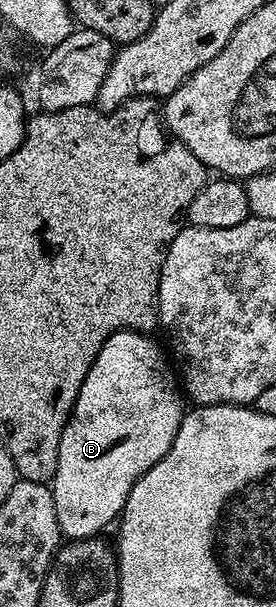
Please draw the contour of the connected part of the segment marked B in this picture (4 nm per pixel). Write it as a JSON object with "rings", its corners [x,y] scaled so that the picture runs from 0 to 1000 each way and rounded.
{"rings":[[[424,545],[402,555],[388,555],[373,575],[359,575],[359,582],[344,588],[344,595],[286,641],[286,654],[272,661],[264,677],[236,694],[228,720],[214,727],[214,766],[199,773],[199,786],[185,791],[185,801],[192,804],[192,817],[199,819],[199,852],[214,858],[225,883],[239,890],[330,888],[362,883],[370,880],[366,873],[395,860],[406,863],[435,850],[442,839],[453,837],[460,819],[489,799],[489,792],[518,779],[533,779],[533,773],[547,773],[547,766],[562,766],[598,751],[605,740],[620,740],[620,727],[634,727],[634,713],[649,713],[649,700],[656,699],[663,682],[663,669],[656,671],[663,651],[649,643],[649,624],[591,572],[591,580],[583,580],[580,568],[562,560],[540,557],[554,555],[507,545]]]}

